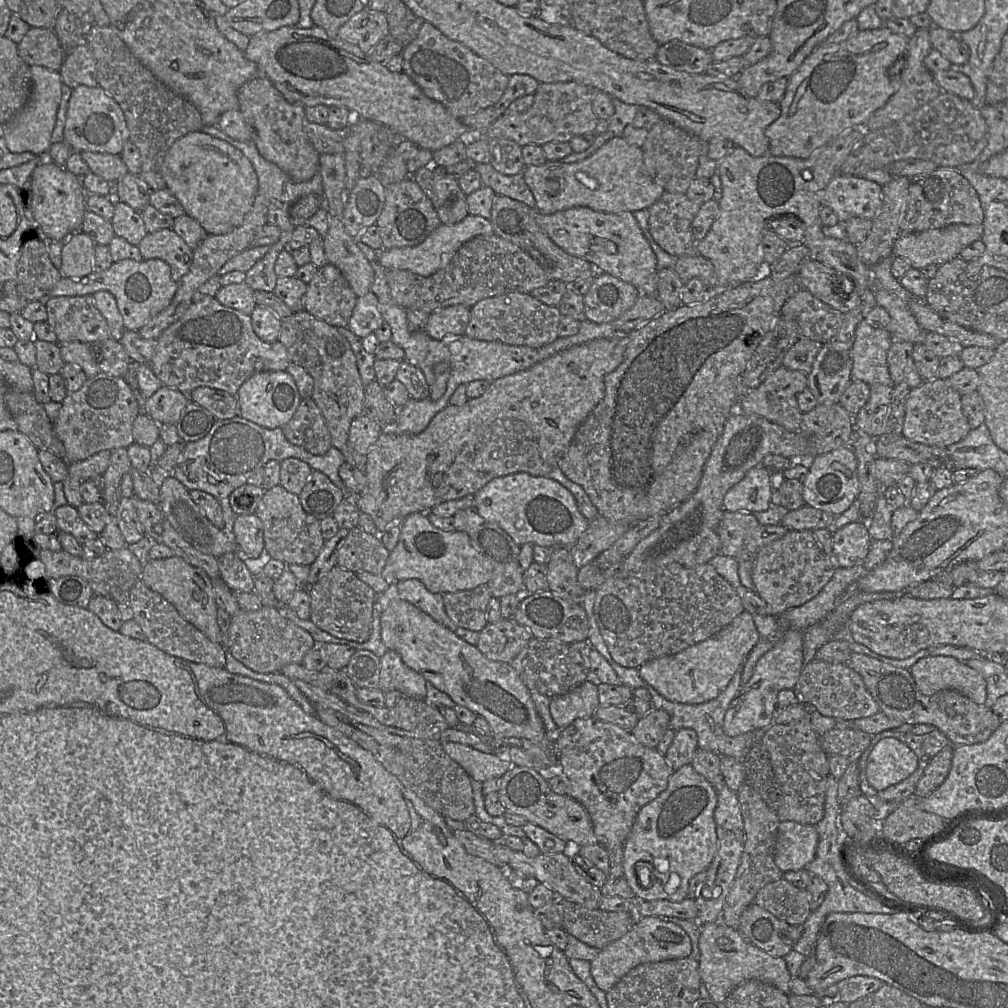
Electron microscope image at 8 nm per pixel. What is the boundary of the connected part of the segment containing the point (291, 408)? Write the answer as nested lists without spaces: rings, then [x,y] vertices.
[[[266,371],[252,375],[236,393],[238,416],[268,429],[283,427],[293,417],[302,397],[294,378],[286,371]]]

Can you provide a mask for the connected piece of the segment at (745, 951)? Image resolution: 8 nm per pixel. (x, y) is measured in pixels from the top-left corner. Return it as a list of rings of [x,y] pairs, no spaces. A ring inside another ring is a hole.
[[[721,922],[704,924],[698,946],[699,972],[713,1001],[724,1003],[734,988],[745,981],[754,979],[770,983],[786,995],[791,995],[790,982],[793,977],[783,957],[775,958],[759,949],[738,929],[728,927]]]

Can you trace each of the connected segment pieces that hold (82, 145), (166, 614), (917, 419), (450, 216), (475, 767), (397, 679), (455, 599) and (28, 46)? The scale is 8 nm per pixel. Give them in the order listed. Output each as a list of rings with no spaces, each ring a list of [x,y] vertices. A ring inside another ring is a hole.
[[[78,86],[73,89],[66,112],[64,142],[76,152],[121,154],[129,140],[124,113],[118,103],[100,87]]]
[[[138,579],[130,589],[127,600],[133,609],[133,619],[142,628],[148,642],[172,656],[211,667],[225,667],[227,648],[222,643],[208,639],[199,629],[185,620],[173,604],[150,589],[141,579]]]
[[[925,380],[920,386],[909,390],[901,431],[901,435],[908,440],[933,447],[946,447],[962,440],[971,429],[962,410],[961,395],[947,380]]]
[[[424,167],[410,176],[431,200],[442,224],[449,225],[460,222],[469,213],[467,195],[459,186],[458,179],[440,175],[432,167]]]
[[[443,743],[444,751],[472,780],[483,783],[503,776],[514,765],[502,754],[489,754],[460,743]]]
[[[395,651],[381,657],[379,689],[383,692],[398,690],[407,698],[423,700],[427,693],[427,680],[408,667]]]
[[[487,585],[443,594],[445,611],[457,627],[480,632],[488,623],[487,606],[492,593]]]
[[[30,28],[17,44],[20,57],[29,66],[43,66],[59,71],[66,51],[61,46],[56,34],[45,28]]]

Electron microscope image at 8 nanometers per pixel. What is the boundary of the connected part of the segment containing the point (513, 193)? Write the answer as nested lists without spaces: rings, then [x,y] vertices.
[[[482,163],[473,164],[472,169],[480,174],[483,186],[492,188],[497,195],[507,196],[536,209],[535,198],[522,174],[505,175],[491,164]]]

